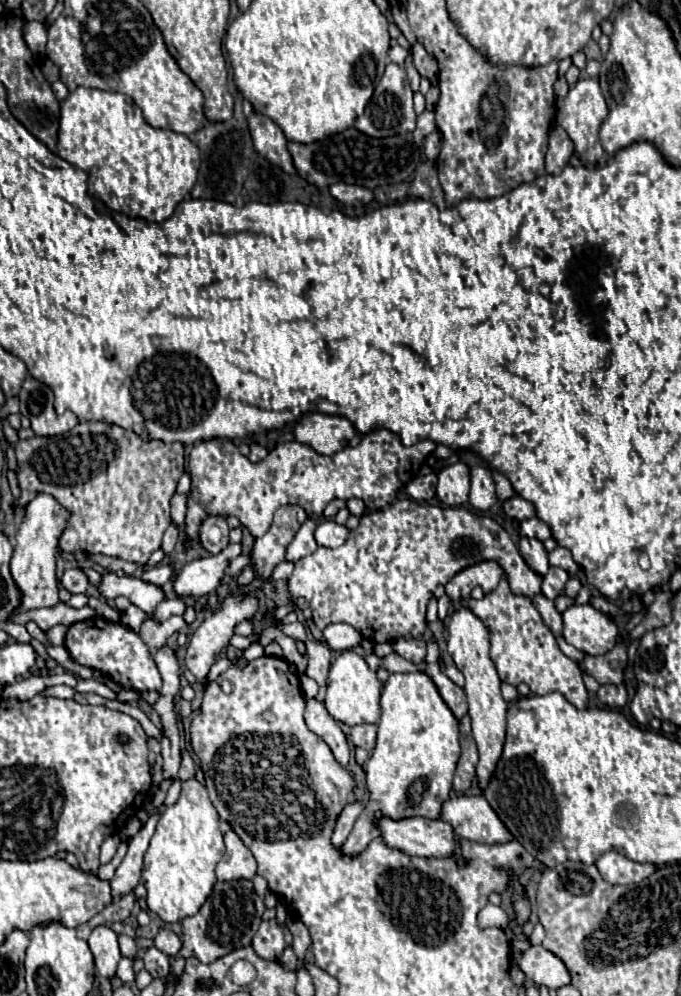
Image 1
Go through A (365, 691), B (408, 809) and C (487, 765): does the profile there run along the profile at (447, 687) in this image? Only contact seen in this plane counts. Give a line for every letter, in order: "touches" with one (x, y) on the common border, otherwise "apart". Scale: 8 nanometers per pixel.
A: apart
B: touches (440, 694)
C: touches (466, 699)

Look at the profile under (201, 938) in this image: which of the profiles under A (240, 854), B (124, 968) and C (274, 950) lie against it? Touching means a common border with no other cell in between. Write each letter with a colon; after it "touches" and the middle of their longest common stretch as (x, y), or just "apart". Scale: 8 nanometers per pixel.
A: touches (234, 880)
B: apart
C: touches (255, 933)

